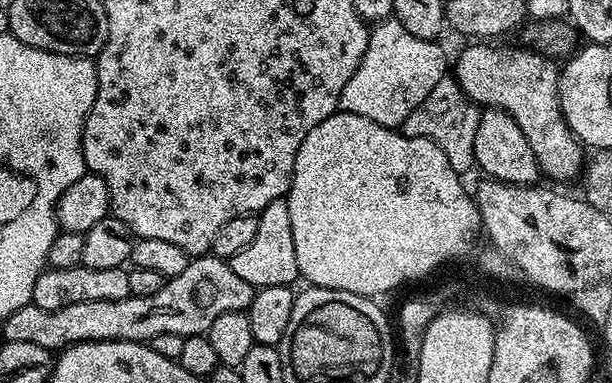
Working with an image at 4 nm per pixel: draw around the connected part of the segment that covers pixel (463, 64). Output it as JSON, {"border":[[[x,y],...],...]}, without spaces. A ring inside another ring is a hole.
{"border":[[[469,43],[469,48],[462,49],[457,60],[455,57],[454,77],[458,86],[476,105],[502,110],[518,122],[518,130],[526,134],[526,142],[545,177],[572,180],[576,176],[577,179],[586,156],[580,153],[582,145],[570,126],[566,126],[560,109],[557,61],[531,47],[495,48],[492,44],[495,43]]]}

